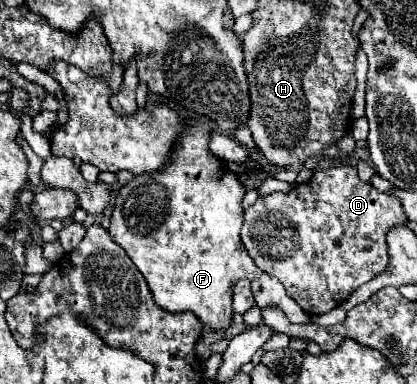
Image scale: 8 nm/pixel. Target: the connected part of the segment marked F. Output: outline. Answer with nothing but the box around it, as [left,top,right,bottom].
[109,120,309,330]

